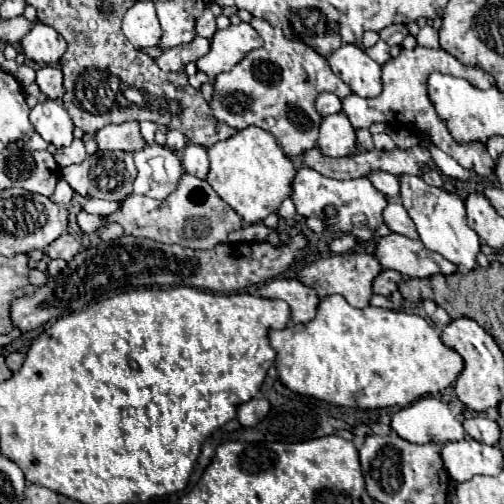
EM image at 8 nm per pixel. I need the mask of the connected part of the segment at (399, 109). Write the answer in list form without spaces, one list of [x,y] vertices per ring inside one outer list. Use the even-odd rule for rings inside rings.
[[[415,47],[411,51],[401,49],[401,55],[397,59],[391,59],[383,67],[383,93],[375,99],[361,99],[355,93],[351,93],[349,97],[343,99],[343,113],[349,117],[355,129],[369,129],[373,123],[387,123],[391,127],[411,127],[411,131],[417,131],[417,135],[429,137],[441,151],[451,155],[459,165],[477,173],[479,177],[493,173],[495,161],[489,157],[485,145],[479,141],[471,141],[469,145],[457,145],[445,121],[437,117],[437,111],[433,109],[433,103],[427,95],[427,79],[429,79],[429,73],[435,73],[435,71],[467,79],[471,85],[477,85],[477,89],[493,87],[493,77],[489,73],[485,73],[479,67],[467,67],[459,63],[453,55],[449,55],[443,49],[425,49],[425,47]]]

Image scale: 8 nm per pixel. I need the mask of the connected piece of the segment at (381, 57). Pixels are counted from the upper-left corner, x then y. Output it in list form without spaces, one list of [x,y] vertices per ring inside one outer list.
[[[377,41],[371,49],[367,49],[367,55],[373,59],[373,61],[377,61],[379,65],[385,65],[389,59],[391,59],[391,55],[389,55],[389,45],[385,43],[385,41]]]

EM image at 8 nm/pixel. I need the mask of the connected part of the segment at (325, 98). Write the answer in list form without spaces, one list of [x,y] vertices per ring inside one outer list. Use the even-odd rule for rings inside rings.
[[[319,93],[317,95],[317,111],[319,115],[327,117],[327,115],[333,115],[333,113],[339,113],[341,111],[341,101],[337,95],[333,93]]]

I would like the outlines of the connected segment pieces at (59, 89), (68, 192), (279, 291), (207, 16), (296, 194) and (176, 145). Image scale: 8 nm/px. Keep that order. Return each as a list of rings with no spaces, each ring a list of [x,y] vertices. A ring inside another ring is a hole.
[[[43,65],[37,71],[37,85],[49,99],[61,99],[63,97],[63,73],[59,67]]]
[[[59,179],[59,183],[57,183],[55,193],[51,195],[51,199],[53,199],[55,203],[59,203],[59,205],[65,205],[65,203],[69,203],[69,201],[71,201],[73,193],[75,193],[75,191],[69,187],[69,183],[67,183],[65,179]]]
[[[271,279],[259,287],[259,295],[267,299],[283,299],[291,307],[293,323],[307,323],[315,317],[319,297],[313,287],[301,285],[297,279]]]
[[[207,7],[207,9],[203,11],[203,15],[197,19],[197,33],[199,33],[201,37],[211,39],[215,31],[217,31],[217,25],[215,25],[215,15],[213,15],[213,13],[211,13],[211,9]]]
[[[303,167],[297,171],[295,179],[293,179],[293,195],[291,195],[295,207],[297,207],[297,213],[301,217],[319,217],[329,229],[337,231],[337,233],[349,233],[349,235],[355,235],[357,241],[361,243],[369,243],[373,237],[375,237],[375,229],[383,223],[383,209],[387,205],[387,199],[381,191],[377,191],[373,187],[373,183],[367,179],[367,177],[357,177],[357,179],[349,179],[349,181],[337,181],[337,179],[329,179],[321,173],[317,173],[315,169],[309,169],[309,167]],[[333,205],[337,209],[337,213],[333,217],[325,215],[325,207]],[[355,213],[365,213],[369,217],[369,227],[367,229],[357,229],[353,223],[351,223],[351,217]]]
[[[171,129],[171,131],[167,133],[167,147],[169,147],[169,149],[173,149],[175,153],[179,153],[185,145],[187,145],[187,139],[185,139],[185,135],[183,135],[181,131]]]

